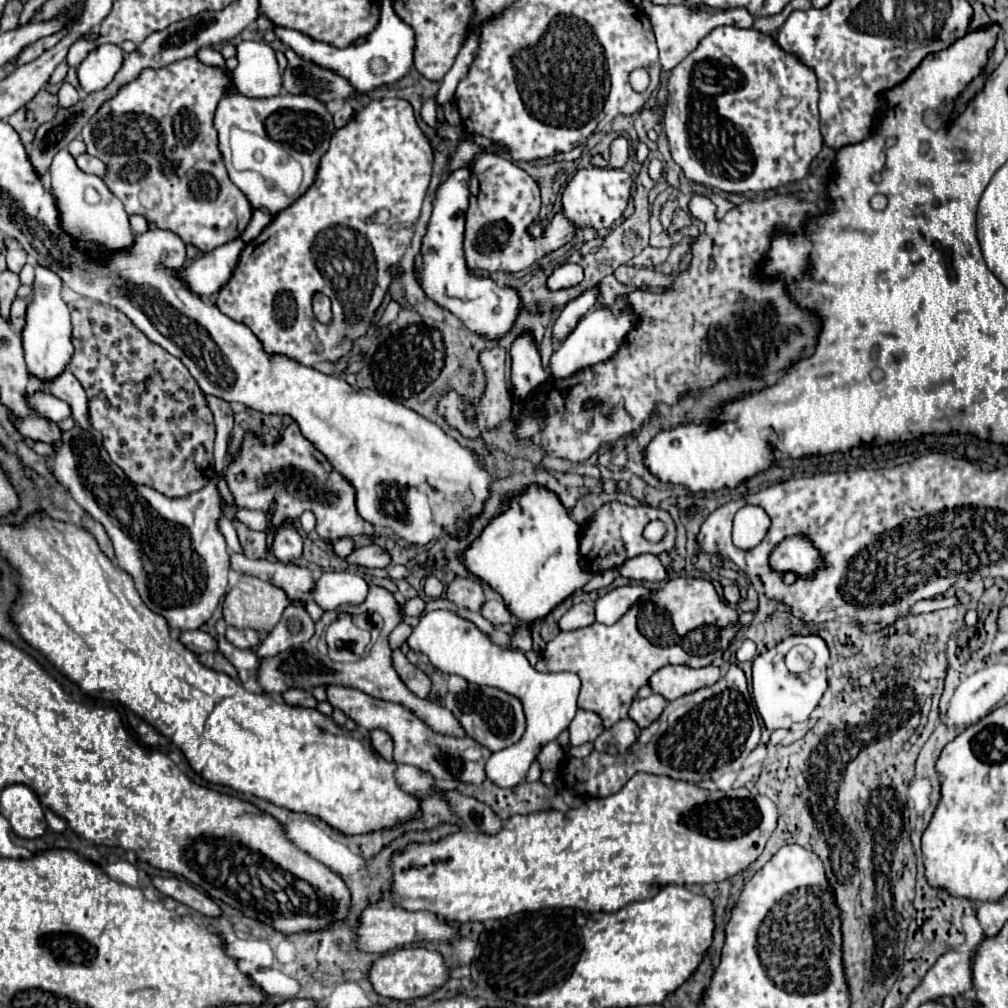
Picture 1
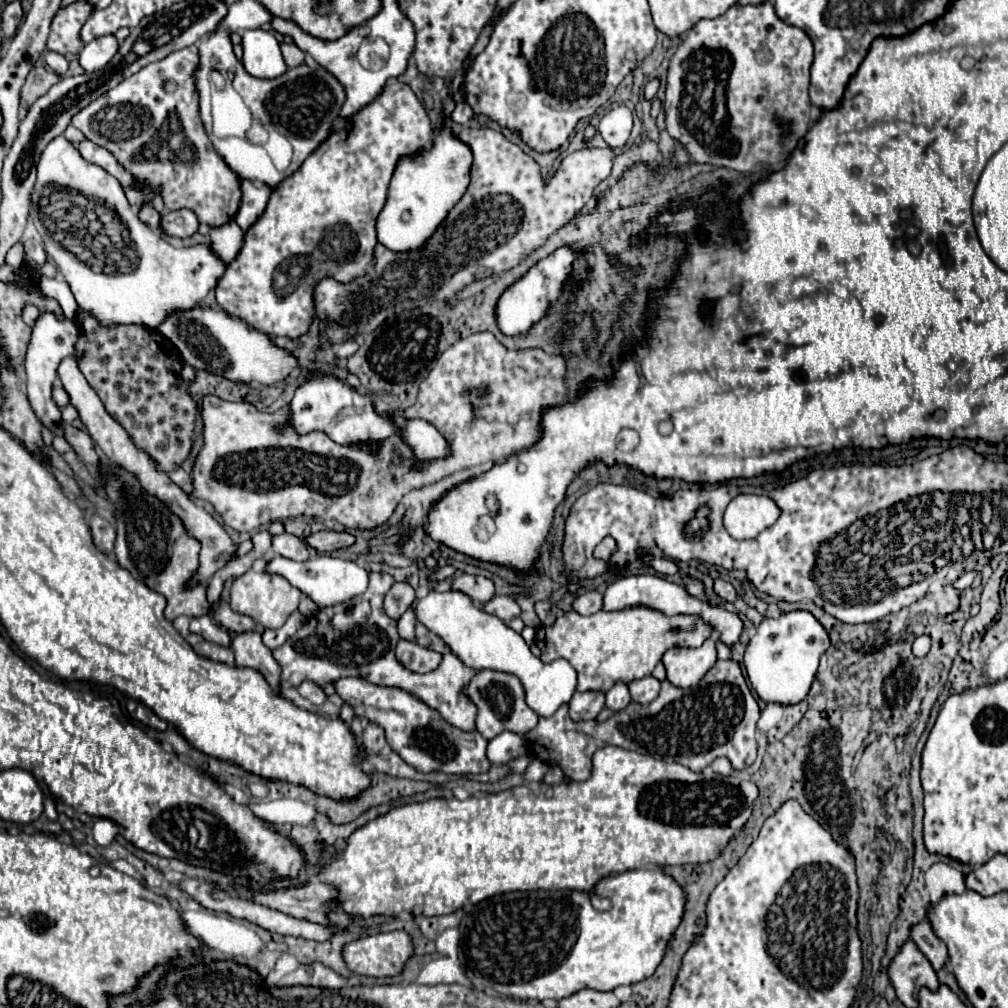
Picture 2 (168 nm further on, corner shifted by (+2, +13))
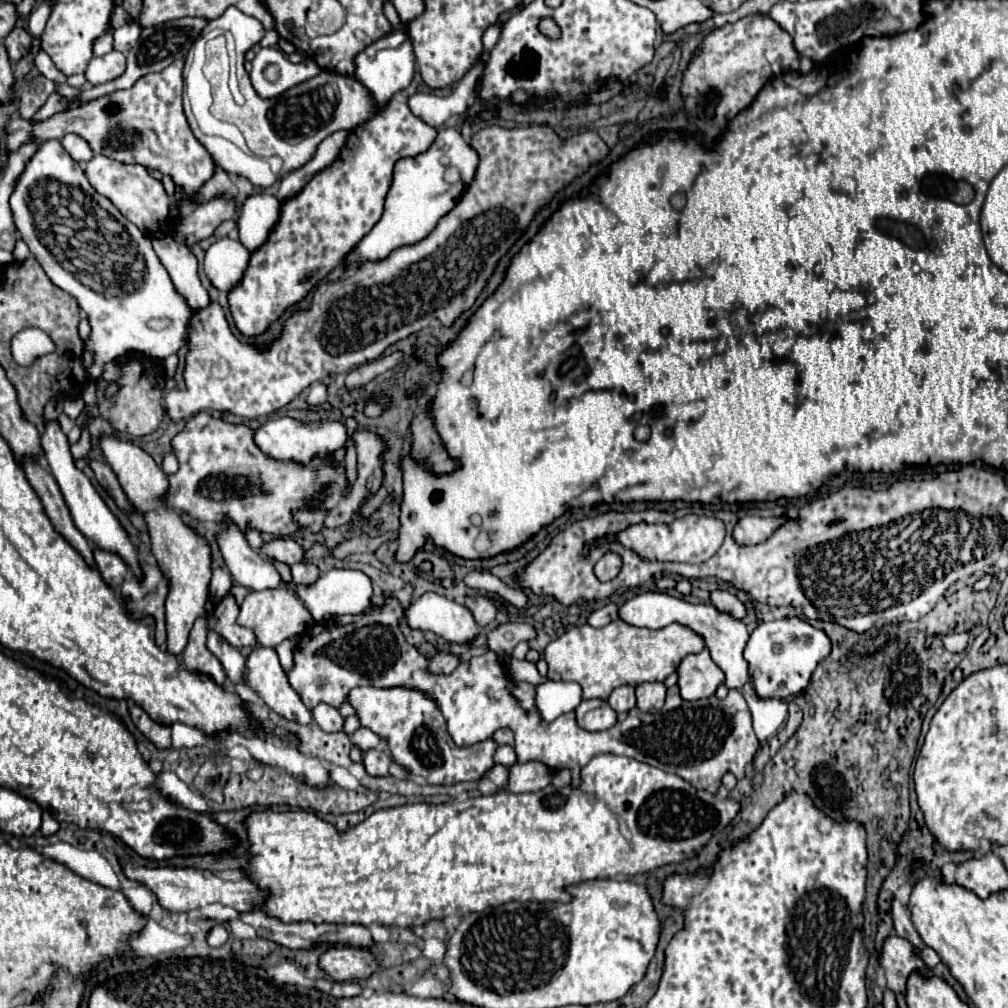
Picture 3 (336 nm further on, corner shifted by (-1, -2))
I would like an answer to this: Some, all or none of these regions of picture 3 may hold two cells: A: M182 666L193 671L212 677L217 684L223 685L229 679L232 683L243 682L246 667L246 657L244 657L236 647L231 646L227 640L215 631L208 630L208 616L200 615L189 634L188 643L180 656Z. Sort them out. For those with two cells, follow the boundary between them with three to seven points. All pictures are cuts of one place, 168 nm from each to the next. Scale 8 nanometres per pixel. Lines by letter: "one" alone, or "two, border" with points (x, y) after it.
A: two, border (208, 630), (205, 646), (218, 660), (228, 678)

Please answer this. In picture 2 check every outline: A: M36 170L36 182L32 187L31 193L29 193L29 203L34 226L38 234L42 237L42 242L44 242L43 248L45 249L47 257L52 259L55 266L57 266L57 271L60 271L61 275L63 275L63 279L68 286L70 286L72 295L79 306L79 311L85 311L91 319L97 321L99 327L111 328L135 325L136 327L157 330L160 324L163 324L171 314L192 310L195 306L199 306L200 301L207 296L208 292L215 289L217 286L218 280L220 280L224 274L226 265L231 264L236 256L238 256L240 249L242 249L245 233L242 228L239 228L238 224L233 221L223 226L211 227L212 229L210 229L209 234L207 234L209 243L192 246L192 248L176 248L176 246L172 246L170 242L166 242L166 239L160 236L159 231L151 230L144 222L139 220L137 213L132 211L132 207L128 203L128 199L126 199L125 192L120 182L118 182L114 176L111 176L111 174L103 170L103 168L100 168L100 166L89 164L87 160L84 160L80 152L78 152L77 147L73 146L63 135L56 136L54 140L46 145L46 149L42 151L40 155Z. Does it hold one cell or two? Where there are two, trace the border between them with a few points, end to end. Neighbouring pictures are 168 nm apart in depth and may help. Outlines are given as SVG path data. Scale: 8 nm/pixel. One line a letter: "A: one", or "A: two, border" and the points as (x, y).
A: two, border (209, 243), (211, 251), (225, 265)

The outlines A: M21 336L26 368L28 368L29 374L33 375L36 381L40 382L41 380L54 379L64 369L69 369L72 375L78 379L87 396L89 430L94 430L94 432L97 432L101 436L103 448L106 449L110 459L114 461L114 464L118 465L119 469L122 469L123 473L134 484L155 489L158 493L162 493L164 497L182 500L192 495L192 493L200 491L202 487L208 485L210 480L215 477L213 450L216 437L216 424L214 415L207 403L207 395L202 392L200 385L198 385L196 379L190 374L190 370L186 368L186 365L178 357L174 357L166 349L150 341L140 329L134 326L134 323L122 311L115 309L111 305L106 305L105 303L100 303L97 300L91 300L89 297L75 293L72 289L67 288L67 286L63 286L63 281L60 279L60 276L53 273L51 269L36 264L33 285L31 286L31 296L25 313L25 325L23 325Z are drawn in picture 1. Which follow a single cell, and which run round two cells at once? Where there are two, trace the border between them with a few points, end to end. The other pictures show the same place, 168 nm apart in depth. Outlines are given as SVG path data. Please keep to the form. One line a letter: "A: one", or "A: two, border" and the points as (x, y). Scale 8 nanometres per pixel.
A: two, border (63, 286), (61, 297), (70, 314), (73, 346), (67, 368)

